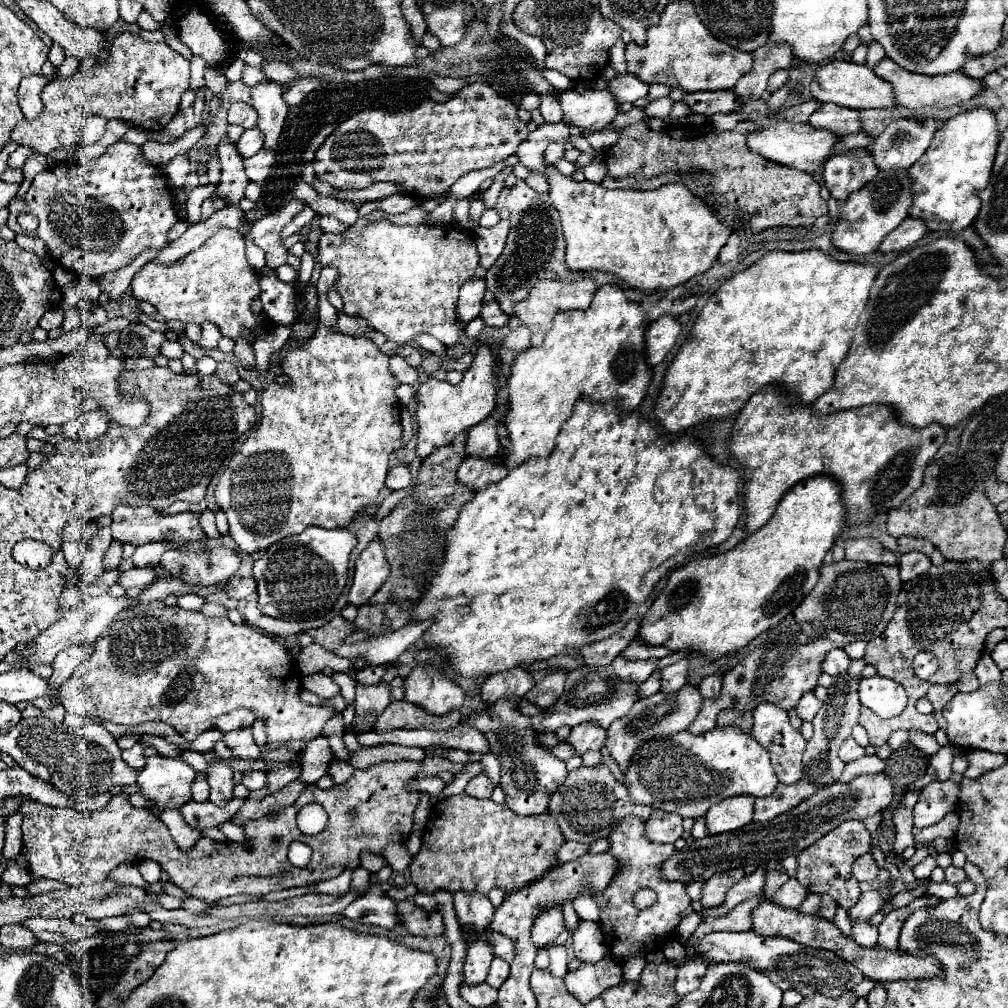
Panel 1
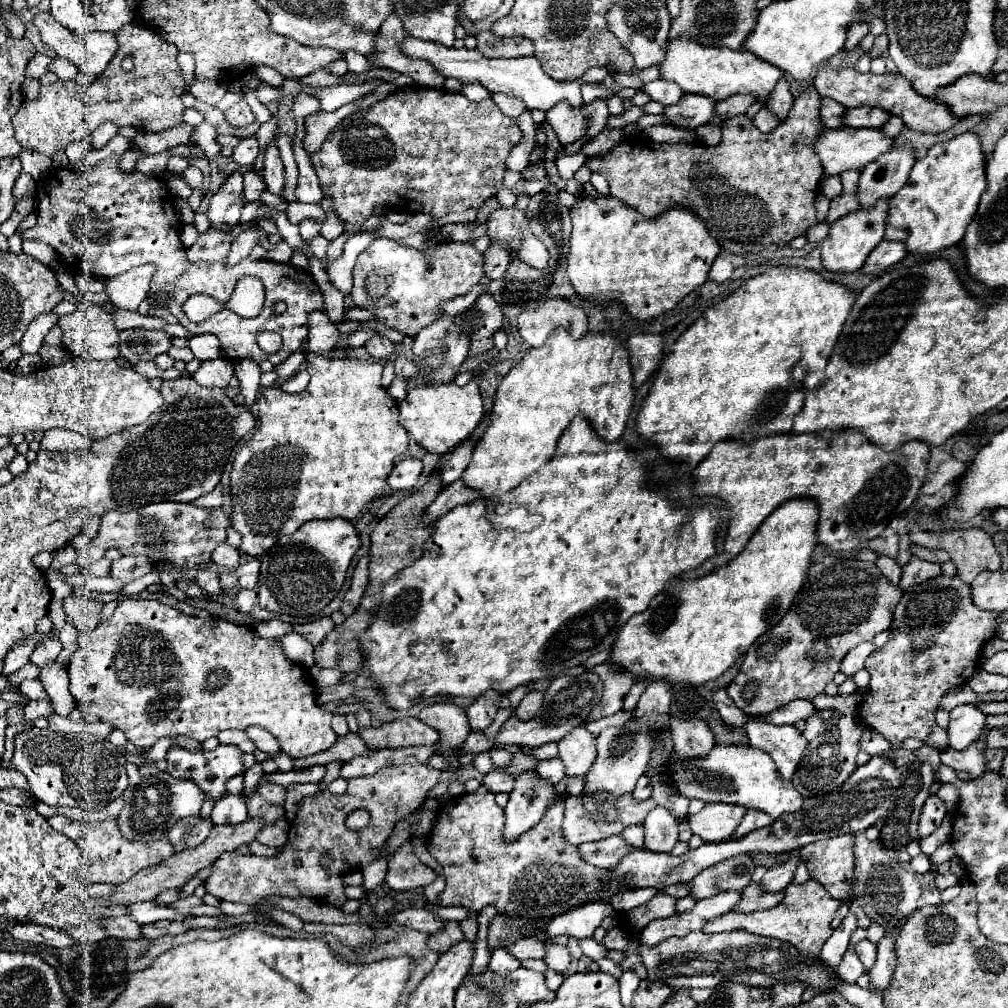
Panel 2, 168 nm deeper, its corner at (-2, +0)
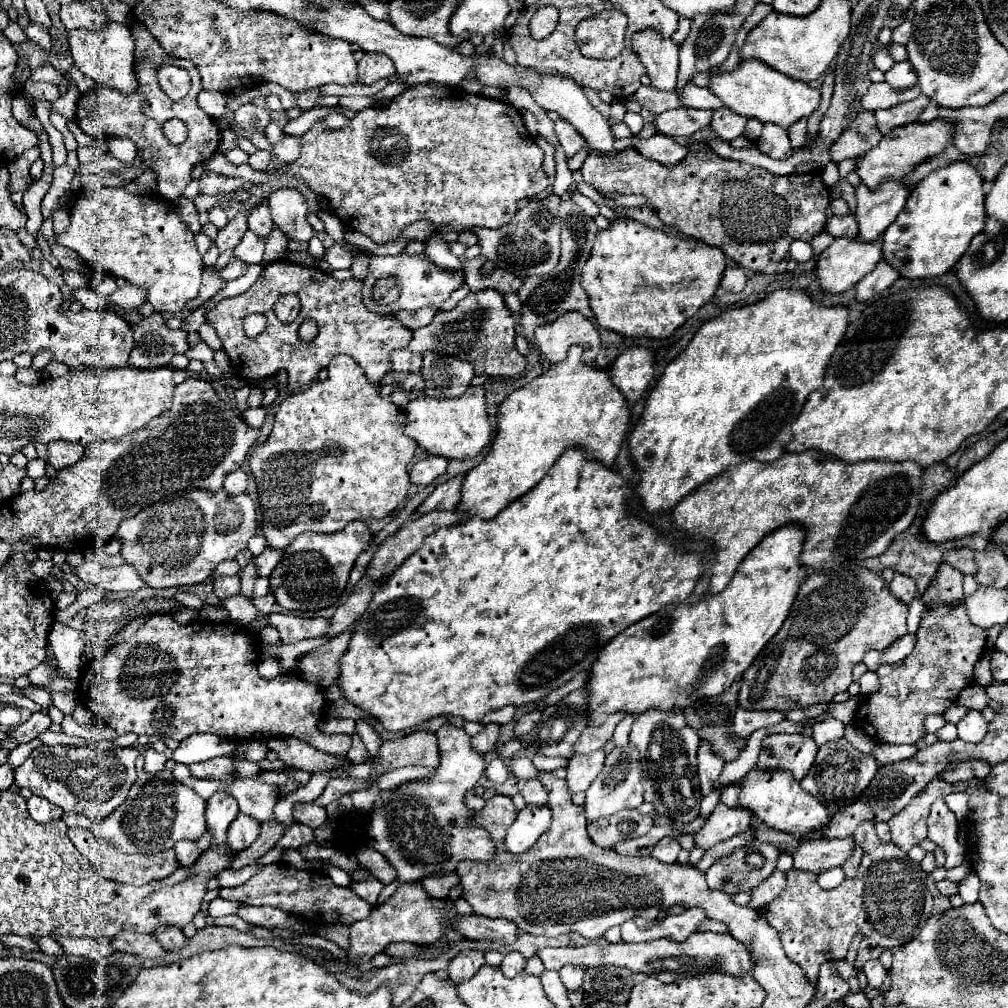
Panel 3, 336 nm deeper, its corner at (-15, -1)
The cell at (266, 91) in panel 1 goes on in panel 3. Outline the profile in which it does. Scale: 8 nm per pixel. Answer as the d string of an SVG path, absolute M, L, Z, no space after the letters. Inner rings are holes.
M283 189L275 191L267 201L275 227L289 241L309 241L315 235L313 227L307 223L307 203L301 193Z

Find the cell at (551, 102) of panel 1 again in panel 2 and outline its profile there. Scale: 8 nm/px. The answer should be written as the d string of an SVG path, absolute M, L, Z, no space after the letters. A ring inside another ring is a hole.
M412 36L402 42L402 48L408 56L430 62L446 78L452 76L452 78L458 78L460 82L480 82L490 92L506 92L506 94L518 96L518 98L524 100L526 108L530 108L530 110L548 112L550 108L554 108L562 100L570 102L574 107L580 107L583 104L581 86L578 82L556 82L554 78L550 78L542 70L538 58L534 58L534 56L510 58L510 60L508 58L486 58L478 50L446 48L442 44L418 40L418 38L412 38Z

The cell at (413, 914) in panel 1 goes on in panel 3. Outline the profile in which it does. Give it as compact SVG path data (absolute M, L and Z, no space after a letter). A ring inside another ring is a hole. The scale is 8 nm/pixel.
M461 951L449 961L449 979L459 985L459 981L469 981L485 965L483 951Z

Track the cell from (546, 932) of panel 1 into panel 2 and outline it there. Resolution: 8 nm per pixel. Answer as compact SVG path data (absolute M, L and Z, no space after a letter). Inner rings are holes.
M546 938L544 940L544 962L548 964L548 968L552 968L560 974L566 974L568 966L570 966L568 948L554 944L554 938Z

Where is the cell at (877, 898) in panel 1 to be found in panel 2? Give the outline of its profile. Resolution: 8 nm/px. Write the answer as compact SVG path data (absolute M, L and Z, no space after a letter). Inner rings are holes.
M848 912L848 916L842 920L842 924L832 932L832 936L826 940L822 952L820 952L820 960L826 962L828 966L836 968L848 948L848 942L850 942L850 936L852 932L858 928L858 920L856 920L856 914L854 912Z

